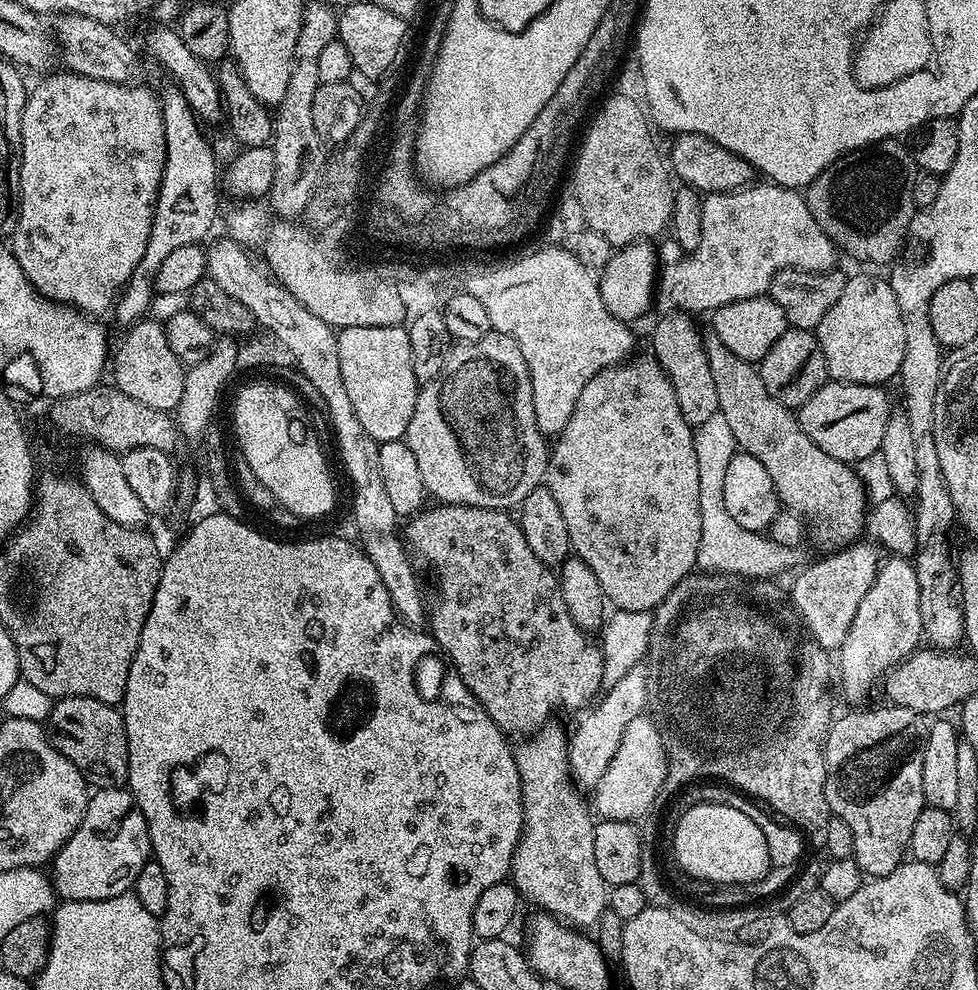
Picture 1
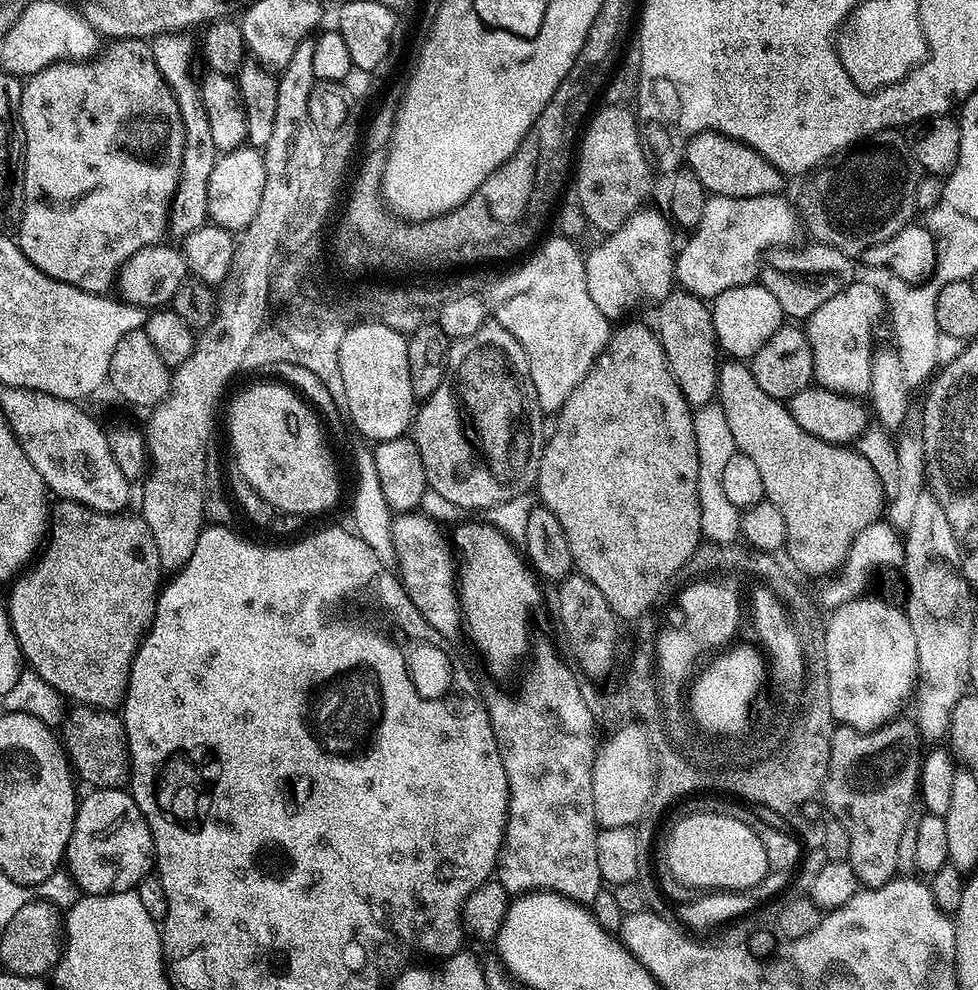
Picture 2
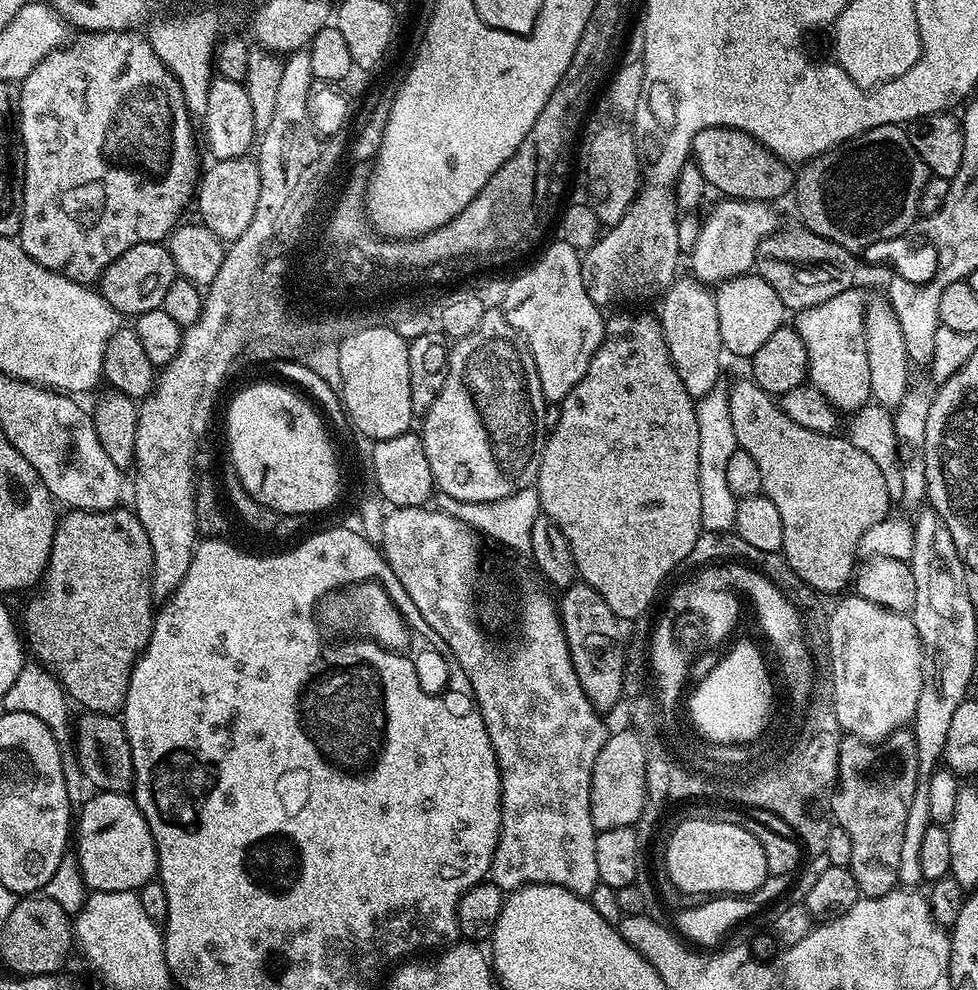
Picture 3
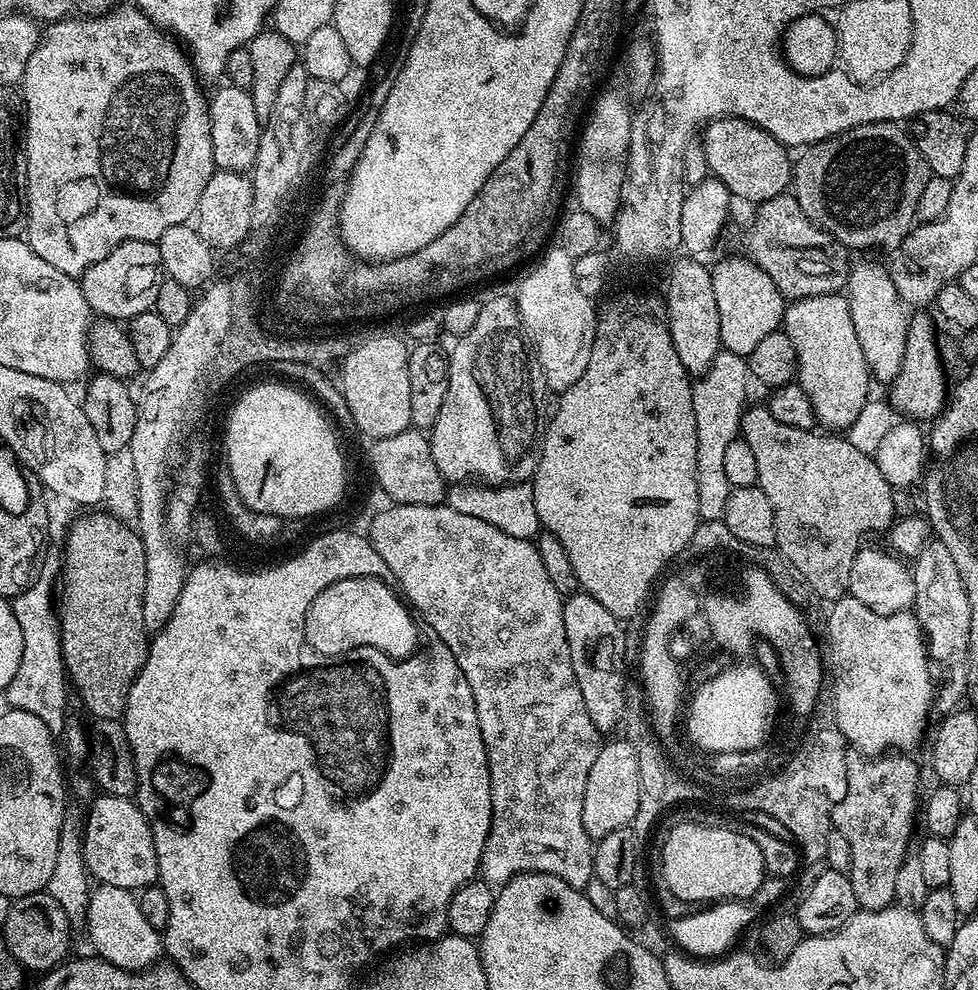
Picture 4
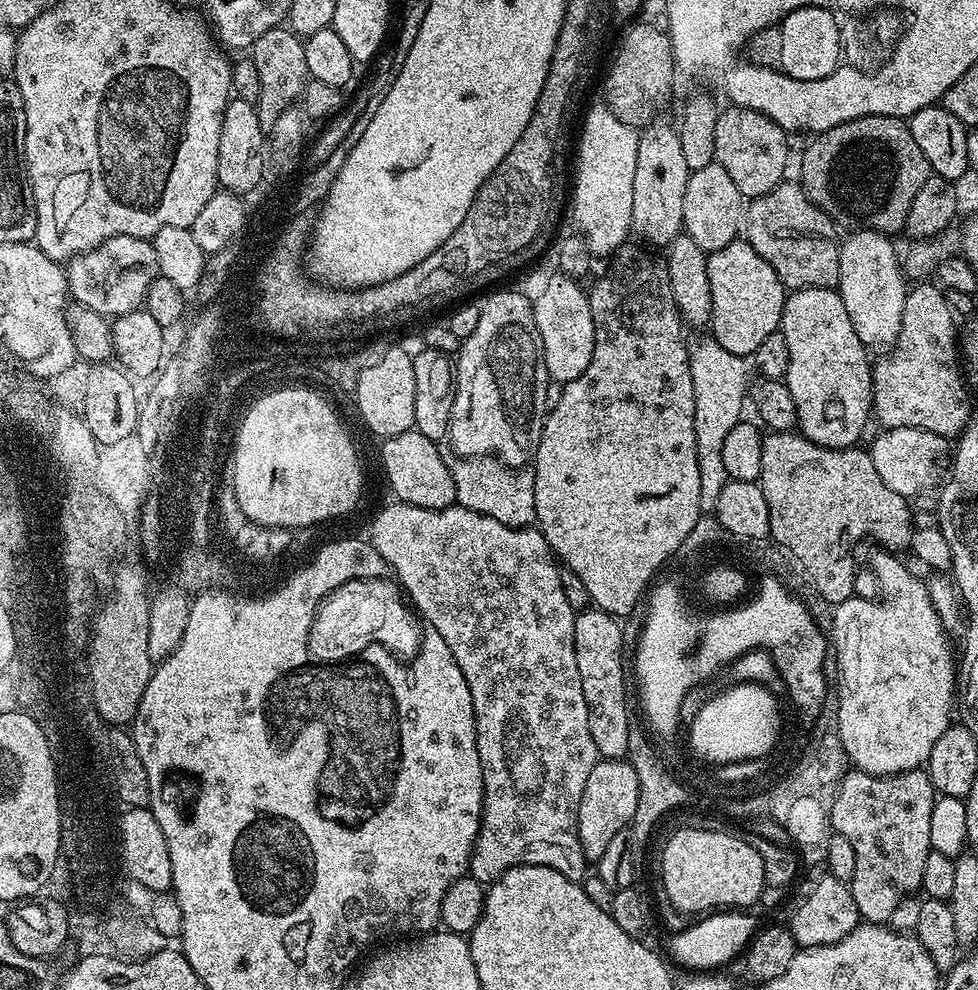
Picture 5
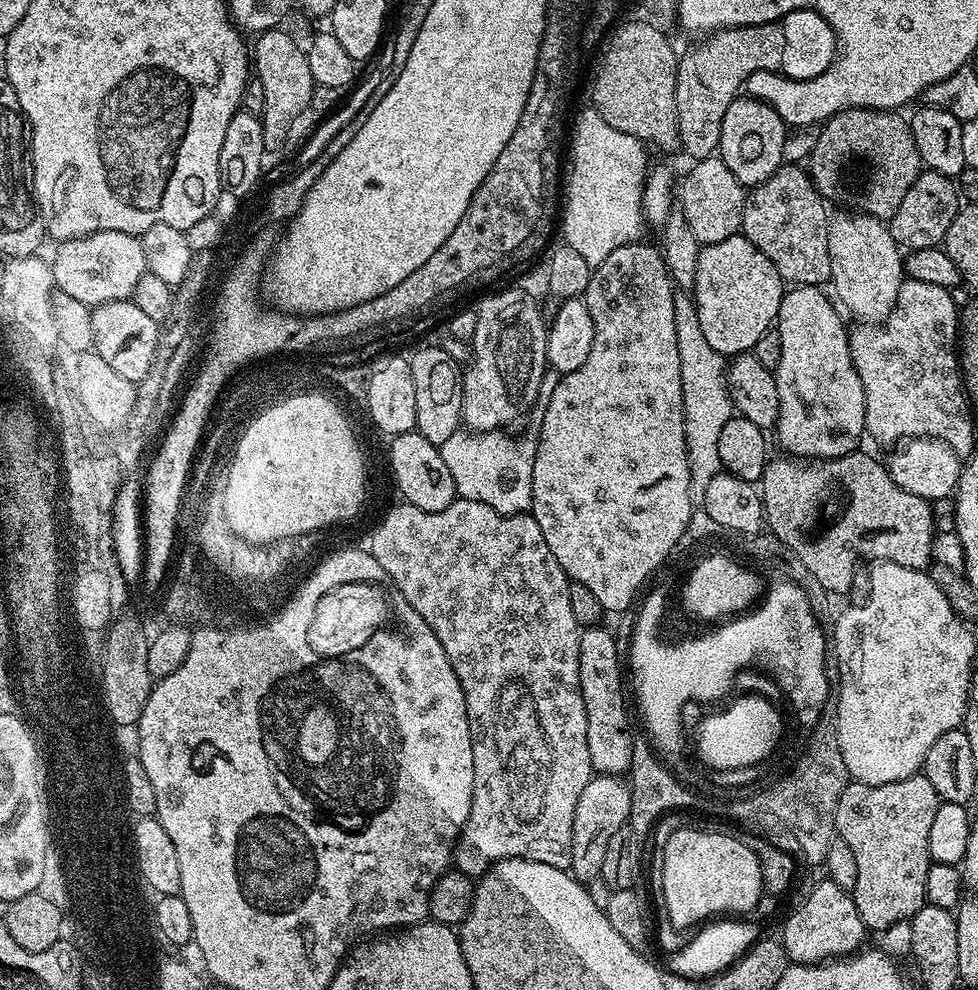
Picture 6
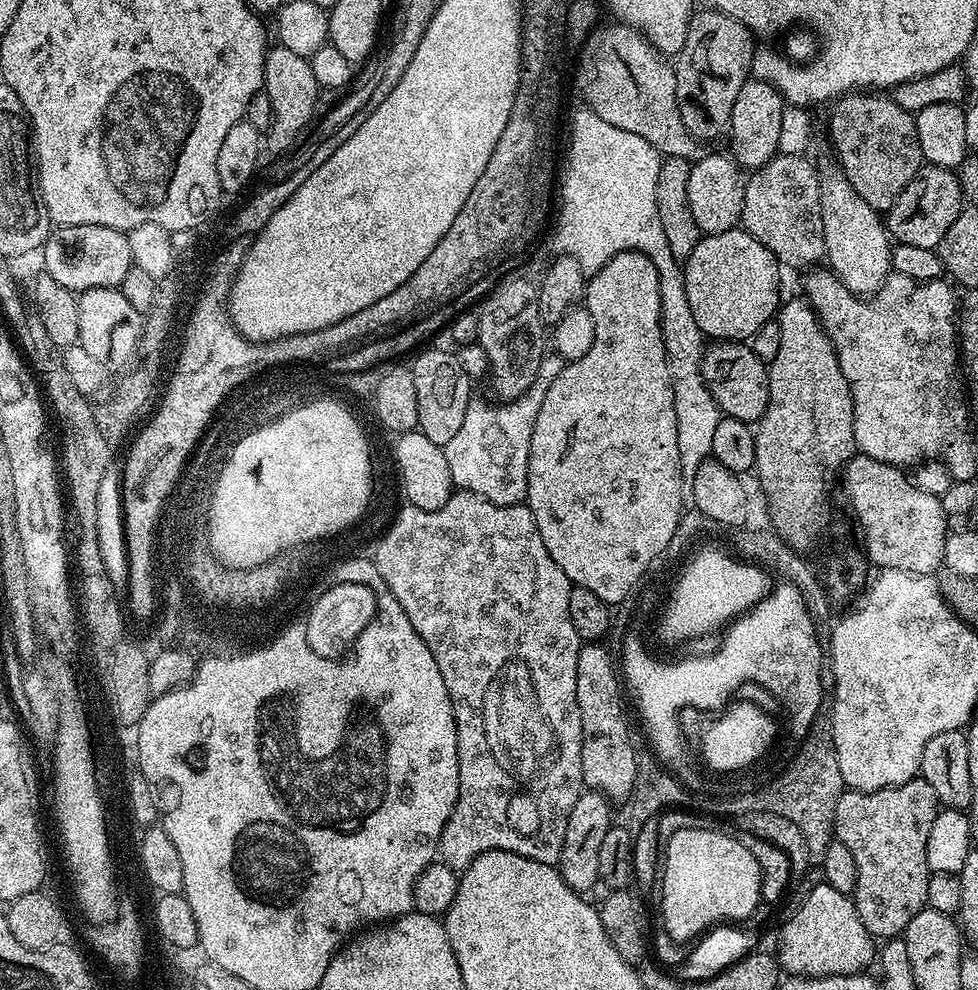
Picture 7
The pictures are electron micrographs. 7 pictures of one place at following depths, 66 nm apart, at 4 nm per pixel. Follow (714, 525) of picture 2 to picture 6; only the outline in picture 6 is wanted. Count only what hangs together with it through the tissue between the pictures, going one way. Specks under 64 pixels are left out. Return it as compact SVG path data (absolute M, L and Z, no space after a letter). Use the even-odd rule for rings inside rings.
M691 299L676 301L676 333L678 334L678 356L682 366L682 386L684 387L684 429L686 430L686 450L692 471L693 489L703 490L710 486L714 477L721 475L718 458L718 438L722 426L730 422L734 415L734 393L730 387L730 368L726 357L718 354L702 334L698 326L696 305Z

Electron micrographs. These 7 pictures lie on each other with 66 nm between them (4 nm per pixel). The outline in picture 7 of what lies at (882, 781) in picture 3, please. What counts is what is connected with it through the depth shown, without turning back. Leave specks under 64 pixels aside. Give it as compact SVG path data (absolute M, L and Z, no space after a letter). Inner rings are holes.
M923 778L877 792L844 790L838 798L834 836L847 846L850 854L854 854L854 863L858 865L858 882L854 893L856 909L858 918L862 918L862 926L866 926L872 937L899 937L906 930L910 918L926 907L930 875L926 862L926 838L930 838L930 826L934 826L937 811L934 786Z

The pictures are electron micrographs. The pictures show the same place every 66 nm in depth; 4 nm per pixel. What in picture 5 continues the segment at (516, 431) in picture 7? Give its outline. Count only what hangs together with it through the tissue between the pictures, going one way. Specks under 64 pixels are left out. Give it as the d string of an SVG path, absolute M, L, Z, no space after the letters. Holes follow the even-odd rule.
M469 456L451 461L456 504L478 514L486 514L511 528L526 528L536 524L533 469L507 468L502 461L490 456Z

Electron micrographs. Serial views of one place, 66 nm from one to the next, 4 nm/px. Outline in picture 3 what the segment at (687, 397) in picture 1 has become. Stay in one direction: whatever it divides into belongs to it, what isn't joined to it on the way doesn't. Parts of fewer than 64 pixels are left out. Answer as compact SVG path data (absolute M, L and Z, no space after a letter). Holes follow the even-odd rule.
M691 275L683 276L673 280L662 293L661 300L664 301L660 304L658 319L666 338L666 350L670 350L670 358L678 370L678 378L682 378L682 386L686 386L686 394L699 398L710 394L710 390L721 383L720 356L724 352L724 343L722 330L718 330L715 295Z

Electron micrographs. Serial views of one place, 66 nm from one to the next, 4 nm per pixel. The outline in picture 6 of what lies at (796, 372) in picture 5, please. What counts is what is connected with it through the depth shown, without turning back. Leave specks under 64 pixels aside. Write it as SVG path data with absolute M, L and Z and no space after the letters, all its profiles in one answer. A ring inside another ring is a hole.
M814 284L789 287L776 315L782 338L782 358L774 369L780 399L780 418L776 421L774 435L780 439L784 447L781 449L785 453L801 458L847 456L849 452L861 447L860 435L863 437L866 432L866 398L862 378L852 361L852 348L850 340L848 344L844 320L840 317L841 309L834 303L833 297L829 293L828 297L824 291L823 287Z

